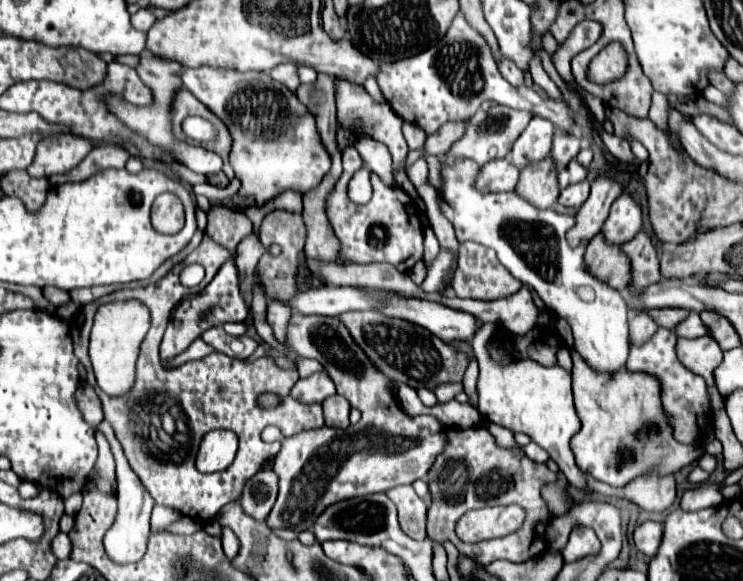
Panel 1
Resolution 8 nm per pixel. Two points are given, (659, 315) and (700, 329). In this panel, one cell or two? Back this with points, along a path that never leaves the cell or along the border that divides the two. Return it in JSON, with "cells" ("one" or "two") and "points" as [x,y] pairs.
{"cells":"two","points":[[675,331],[676,327],[682,321],[684,321],[684,319],[688,318],[691,311]]}

